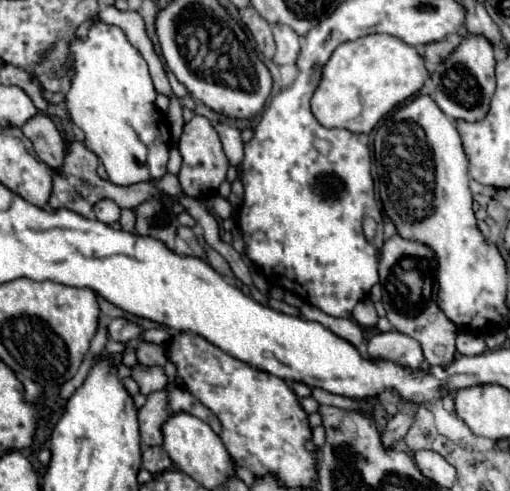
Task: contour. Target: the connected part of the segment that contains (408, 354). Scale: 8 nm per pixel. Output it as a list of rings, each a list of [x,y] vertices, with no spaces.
[[[397,330],[375,334],[367,344],[367,356],[371,360],[391,360],[403,364],[403,368],[419,368],[423,364],[419,342]]]

